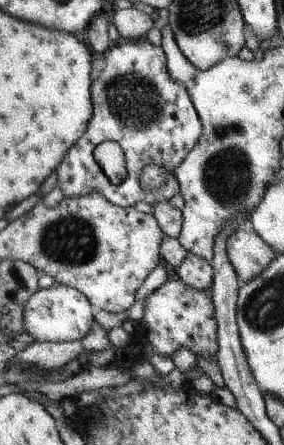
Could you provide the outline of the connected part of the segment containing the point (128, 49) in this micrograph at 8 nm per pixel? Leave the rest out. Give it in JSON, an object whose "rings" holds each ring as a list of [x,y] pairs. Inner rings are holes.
{"rings":[[[146,38],[121,40],[112,43],[102,53],[92,55],[93,79],[90,84],[92,110],[83,134],[67,149],[65,156],[54,170],[55,186],[59,187],[64,198],[77,198],[91,191],[99,191],[111,204],[120,207],[132,207],[137,202],[154,205],[169,202],[179,194],[178,184],[172,170],[179,166],[183,157],[191,150],[200,137],[202,126],[189,100],[185,87],[169,76],[166,58],[162,48],[151,44]],[[115,141],[121,148],[126,175],[119,184],[111,184],[105,173],[93,158],[93,149],[99,143]],[[148,164],[161,165],[167,169],[166,183],[156,191],[144,191],[138,183],[141,169]]]}

